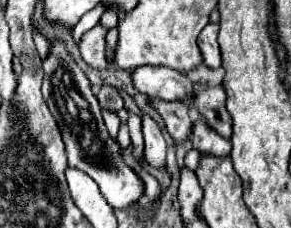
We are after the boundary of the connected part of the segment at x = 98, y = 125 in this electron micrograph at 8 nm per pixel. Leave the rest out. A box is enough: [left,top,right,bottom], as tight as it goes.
[43,37,145,209]

